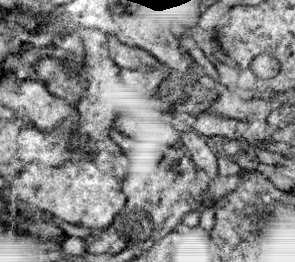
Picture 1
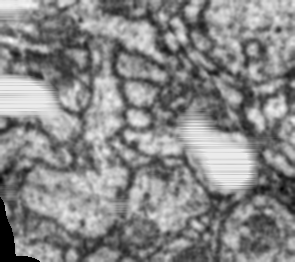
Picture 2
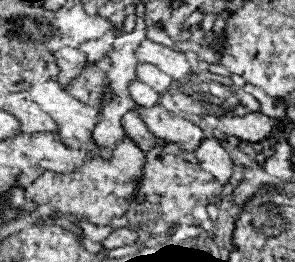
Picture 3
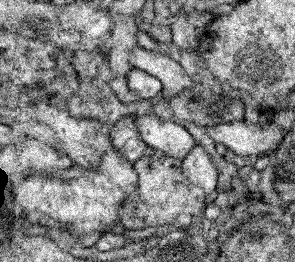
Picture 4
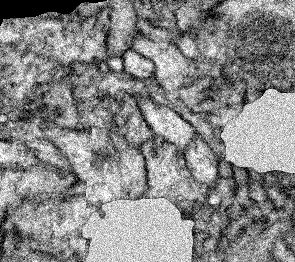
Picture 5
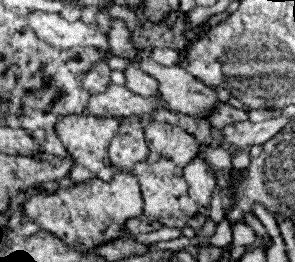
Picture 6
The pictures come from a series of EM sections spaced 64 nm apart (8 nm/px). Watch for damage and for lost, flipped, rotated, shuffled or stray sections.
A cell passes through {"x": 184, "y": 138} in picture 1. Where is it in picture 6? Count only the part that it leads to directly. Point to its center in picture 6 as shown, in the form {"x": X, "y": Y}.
{"x": 199, "y": 176}

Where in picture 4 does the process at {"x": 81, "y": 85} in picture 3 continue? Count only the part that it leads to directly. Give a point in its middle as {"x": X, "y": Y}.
{"x": 95, "y": 100}

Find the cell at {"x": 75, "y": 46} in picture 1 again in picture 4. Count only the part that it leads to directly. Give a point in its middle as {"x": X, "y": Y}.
{"x": 87, "y": 62}

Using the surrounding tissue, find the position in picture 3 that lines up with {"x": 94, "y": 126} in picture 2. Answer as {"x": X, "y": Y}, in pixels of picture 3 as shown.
{"x": 105, "y": 107}

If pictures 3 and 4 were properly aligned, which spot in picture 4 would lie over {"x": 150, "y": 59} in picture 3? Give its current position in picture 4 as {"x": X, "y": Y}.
{"x": 138, "y": 64}

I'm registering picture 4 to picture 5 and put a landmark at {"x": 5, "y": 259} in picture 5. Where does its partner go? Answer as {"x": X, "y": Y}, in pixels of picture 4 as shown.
{"x": 14, "y": 246}

